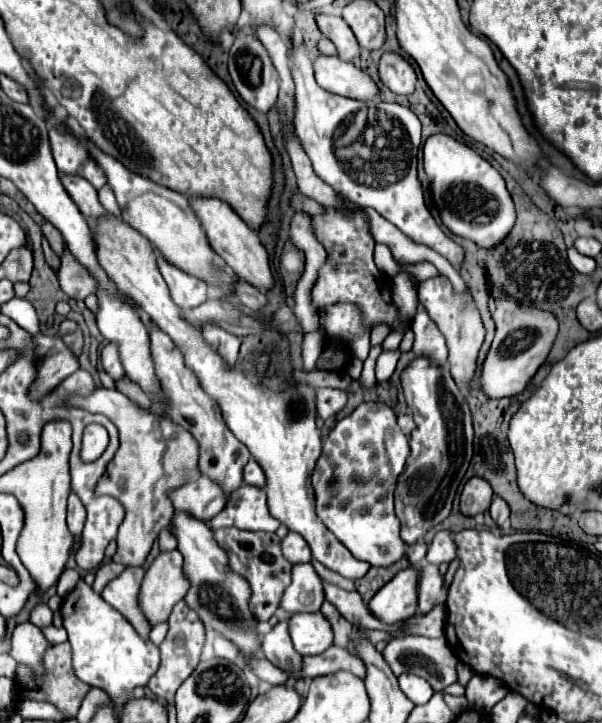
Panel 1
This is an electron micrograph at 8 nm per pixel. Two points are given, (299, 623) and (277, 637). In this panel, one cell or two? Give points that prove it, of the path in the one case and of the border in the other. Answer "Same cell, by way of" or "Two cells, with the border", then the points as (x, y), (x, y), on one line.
Two cells, with the border (286, 618), (288, 620), (288, 630), (291, 641), (293, 642), (293, 647), (297, 650), (297, 653), (300, 653), (302, 656)

